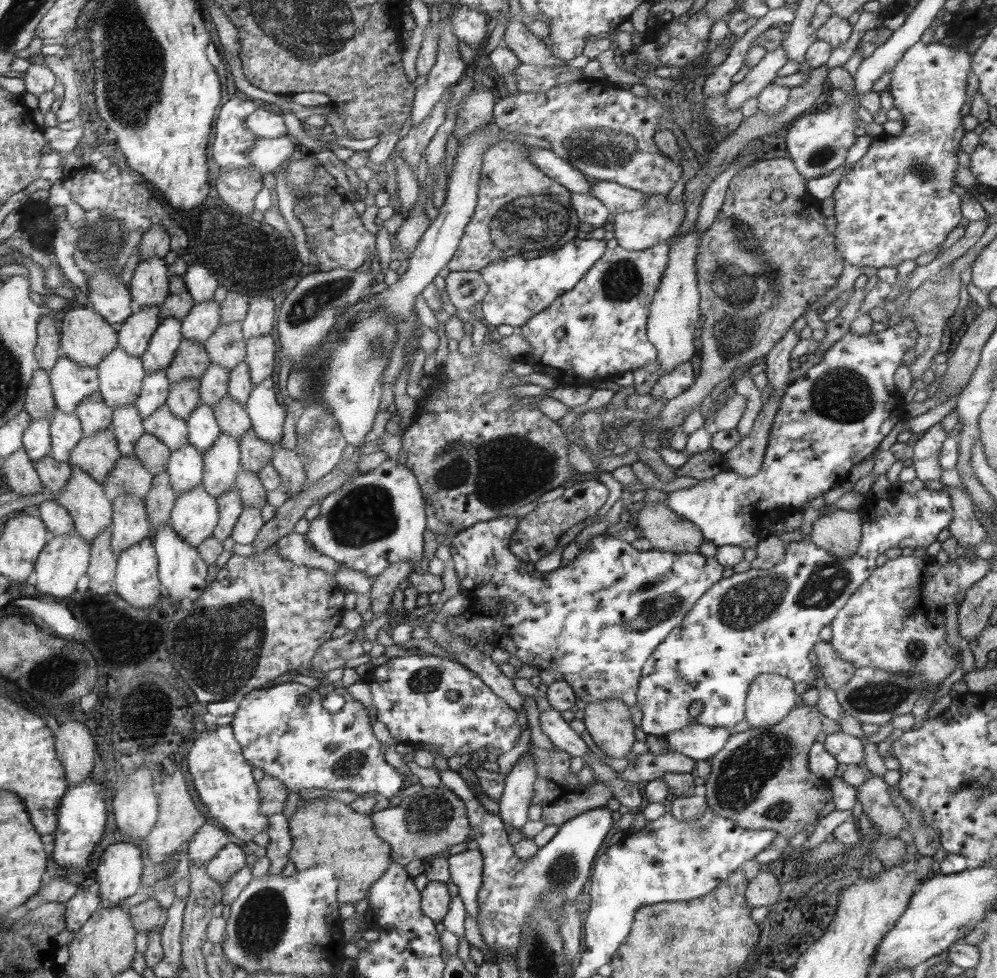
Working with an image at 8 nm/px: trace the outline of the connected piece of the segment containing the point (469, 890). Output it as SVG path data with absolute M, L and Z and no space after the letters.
M476 847L475 849L466 849L458 854L447 856L449 860L449 873L451 874L450 880L459 888L458 892L463 898L462 902L467 915L477 920L477 916L480 915L480 911L478 911L477 896L482 886L483 877L483 857L481 856L481 850L479 847Z

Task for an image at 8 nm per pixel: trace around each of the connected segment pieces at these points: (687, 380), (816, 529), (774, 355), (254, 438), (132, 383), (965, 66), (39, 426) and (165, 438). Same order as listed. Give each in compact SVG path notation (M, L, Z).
M687 360L668 374L661 376L649 393L656 398L666 398L669 401L683 393L690 385L694 384L694 381L692 363L690 363L690 360Z
M837 509L813 523L809 538L818 548L824 548L837 558L857 554L862 543L864 519L860 511Z
M792 331L787 332L785 338L770 351L768 356L765 356L765 363L768 365L765 370L767 382L770 384L773 392L780 396L780 398L787 389L789 374L792 371L790 352L792 352L792 349L799 340L800 338L796 333Z
M251 429L238 438L241 445L241 470L260 472L273 459L273 445L260 438Z
M118 345L96 369L101 381L100 392L107 406L112 409L137 402L146 375L141 358L130 356Z
M968 40L962 41L941 41L938 43L916 43L911 46L902 56L901 61L894 67L891 72L891 83L887 87L894 98L893 105L898 108L902 113L903 130L900 136L891 136L884 134L879 138L875 138L869 147L869 150L864 154L863 158L860 158L856 164L852 165L852 168L848 174L844 175L841 182L838 184L832 198L834 199L834 218L838 221L834 231L836 237L836 245L840 250L841 256L844 257L847 264L852 266L872 266L872 268L884 268L884 266L897 267L900 263L904 263L906 260L915 260L918 256L934 250L936 246L941 246L946 236L956 228L962 220L961 210L961 196L958 196L952 192L954 186L954 173L959 166L958 163L958 151L960 151L962 138L966 135L967 131L964 125L962 125L962 106L966 104L966 86L968 86L968 74L971 72L971 55L968 51Z
M43 416L40 420L31 420L22 435L23 449L33 463L49 456L53 450L50 419L51 416Z
M168 403L163 404L163 406L154 414L151 414L149 418L145 418L144 421L142 421L142 424L146 433L156 436L158 440L167 444L171 451L178 450L183 444L189 442L187 422L173 415L173 412L170 412Z

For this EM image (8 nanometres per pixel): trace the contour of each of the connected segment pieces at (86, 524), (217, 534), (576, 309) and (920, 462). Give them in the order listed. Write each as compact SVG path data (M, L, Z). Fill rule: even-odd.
M77 466L72 471L67 486L52 500L73 516L74 531L81 539L92 543L100 532L112 527L113 505L102 484Z
M235 486L233 490L227 490L215 497L219 508L219 521L214 529L213 538L218 542L222 543L226 538L230 538L236 521L244 512L245 507L240 495Z
M663 241L648 250L638 252L627 251L620 245L606 251L600 262L577 287L566 292L545 311L534 315L528 323L518 328L524 340L530 344L530 351L522 356L521 360L531 364L535 372L552 376L561 385L590 385L596 378L608 378L656 361L657 348L648 337L649 308L669 264L669 247L670 245ZM558 328L565 330L565 335L560 339L556 337Z
M942 424L932 426L913 446L913 465L917 477L927 480L939 480L942 476L942 464L939 460L941 448L950 435Z

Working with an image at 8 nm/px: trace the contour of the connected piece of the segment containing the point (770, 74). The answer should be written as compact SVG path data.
M783 46L766 52L758 64L749 70L740 83L733 84L727 90L728 99L725 107L728 110L741 108L742 104L750 98L756 98L761 90L764 90L773 78L776 78L778 69L782 68L789 60Z

